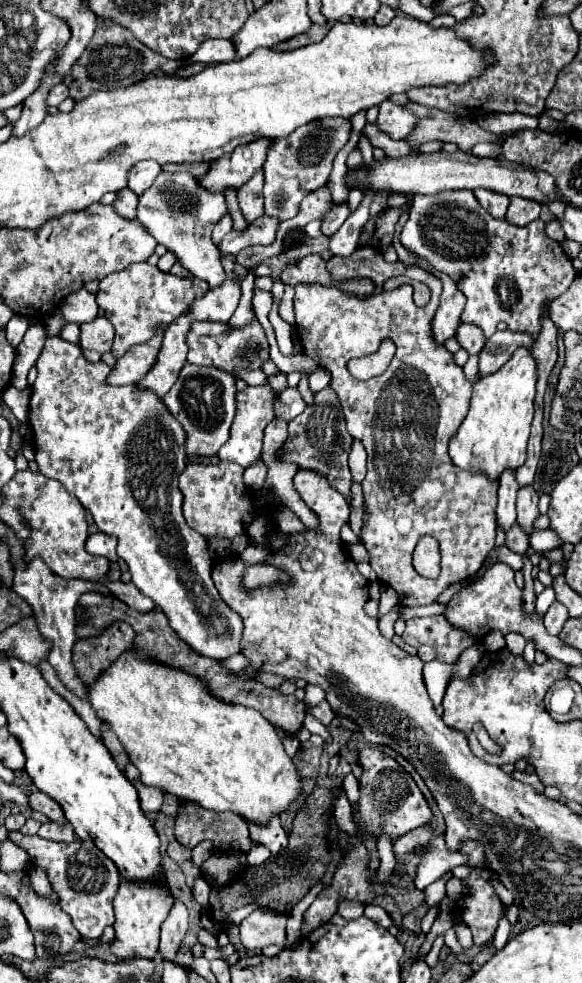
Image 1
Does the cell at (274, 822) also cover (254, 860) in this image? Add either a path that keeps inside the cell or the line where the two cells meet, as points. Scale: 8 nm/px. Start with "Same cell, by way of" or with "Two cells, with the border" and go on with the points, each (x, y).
Two cells, with the border (254, 843), (264, 844), (265, 846), (267, 846), (267, 848), (269, 848), (269, 850), (272, 852), (273, 856)

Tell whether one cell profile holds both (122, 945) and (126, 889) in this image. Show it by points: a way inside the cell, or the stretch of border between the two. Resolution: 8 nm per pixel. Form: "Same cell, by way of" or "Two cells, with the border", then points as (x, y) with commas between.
Same cell, by way of (124, 945)

